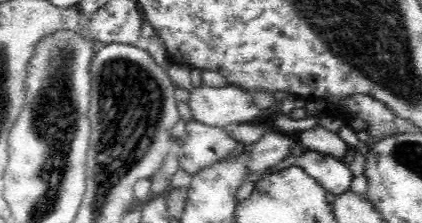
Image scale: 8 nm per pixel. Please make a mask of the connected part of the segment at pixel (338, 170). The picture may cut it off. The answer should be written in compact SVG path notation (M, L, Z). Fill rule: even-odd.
M304 149L296 164L312 175L326 192L337 195L350 190L352 168L343 160L337 160L334 156L327 156L316 150Z

